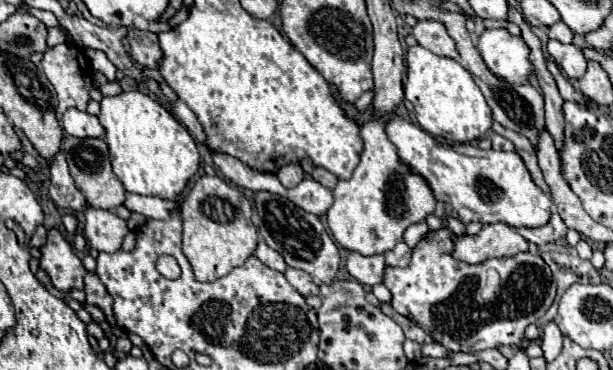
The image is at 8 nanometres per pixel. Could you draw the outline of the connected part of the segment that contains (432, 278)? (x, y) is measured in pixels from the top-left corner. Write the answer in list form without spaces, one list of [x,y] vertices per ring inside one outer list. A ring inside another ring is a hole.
[[[442,226],[438,230],[426,232],[426,236],[412,248],[410,254],[410,264],[406,268],[396,268],[396,266],[386,266],[384,270],[384,286],[390,290],[390,306],[398,314],[406,314],[412,322],[416,322],[426,334],[430,334],[438,344],[442,344],[450,352],[466,352],[466,354],[476,354],[488,348],[498,348],[498,346],[514,346],[522,340],[526,326],[536,324],[550,304],[554,302],[556,296],[556,286],[552,272],[548,264],[530,252],[520,252],[516,256],[508,258],[490,258],[482,264],[466,264],[454,258],[454,234],[448,226]],[[488,272],[496,272],[498,284],[490,294],[486,296],[484,286]]]

